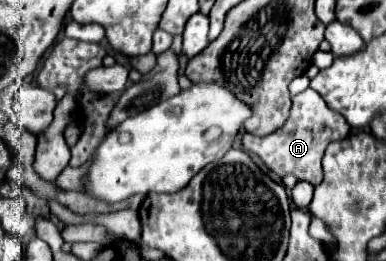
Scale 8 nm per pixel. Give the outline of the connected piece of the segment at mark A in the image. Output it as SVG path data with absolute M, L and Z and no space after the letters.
M307 88L305 92L301 92L293 98L291 116L281 130L277 130L275 134L263 136L263 138L245 134L243 148L247 152L255 152L265 162L265 166L271 172L275 172L277 176L293 174L299 180L305 180L305 182L317 186L323 180L321 158L323 158L327 144L333 140L343 140L349 132L351 132L351 126L347 124L347 120L341 114L335 114L315 90Z

